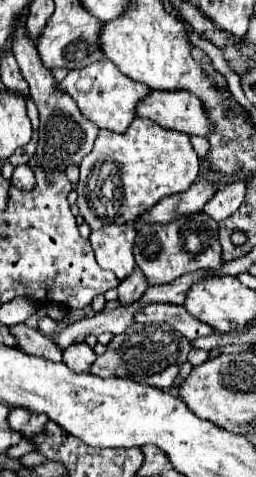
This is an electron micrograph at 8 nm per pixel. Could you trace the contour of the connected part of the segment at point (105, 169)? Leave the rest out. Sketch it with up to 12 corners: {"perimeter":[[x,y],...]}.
{"perimeter":[[99,130],[77,208],[91,230],[189,190],[187,134]]}

